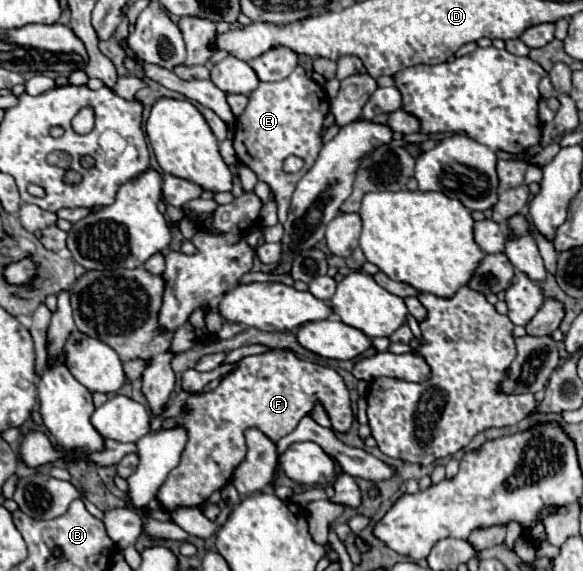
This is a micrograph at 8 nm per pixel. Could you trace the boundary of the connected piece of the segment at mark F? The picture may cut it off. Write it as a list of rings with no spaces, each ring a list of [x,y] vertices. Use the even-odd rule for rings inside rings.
[[[285,349],[249,355],[237,361],[213,391],[189,395],[187,409],[175,421],[187,431],[187,445],[181,453],[179,465],[169,473],[157,493],[163,509],[199,507],[211,497],[211,493],[223,489],[247,455],[247,429],[255,427],[277,443],[281,437],[295,431],[299,421],[311,415],[317,405],[325,409],[335,433],[347,433],[351,429],[353,409],[349,389],[335,369],[301,361],[295,353]]]

